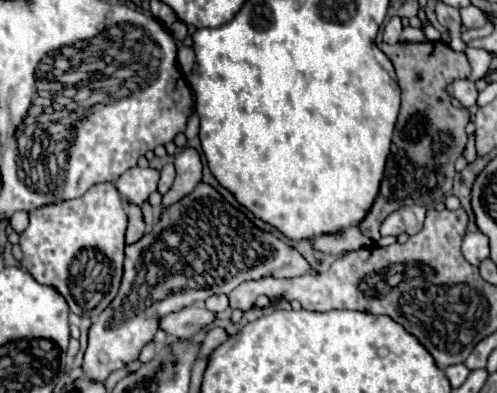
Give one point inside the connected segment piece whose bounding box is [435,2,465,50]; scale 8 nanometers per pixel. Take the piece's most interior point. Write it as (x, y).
(447, 15)

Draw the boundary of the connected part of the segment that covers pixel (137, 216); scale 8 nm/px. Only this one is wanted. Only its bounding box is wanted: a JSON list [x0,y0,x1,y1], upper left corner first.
[125,204,145,244]

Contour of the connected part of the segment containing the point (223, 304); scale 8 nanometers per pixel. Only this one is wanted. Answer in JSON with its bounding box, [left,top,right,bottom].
[205,294,229,312]

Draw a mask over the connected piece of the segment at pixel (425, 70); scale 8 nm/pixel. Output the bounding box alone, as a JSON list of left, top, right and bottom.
[359,42,471,242]

